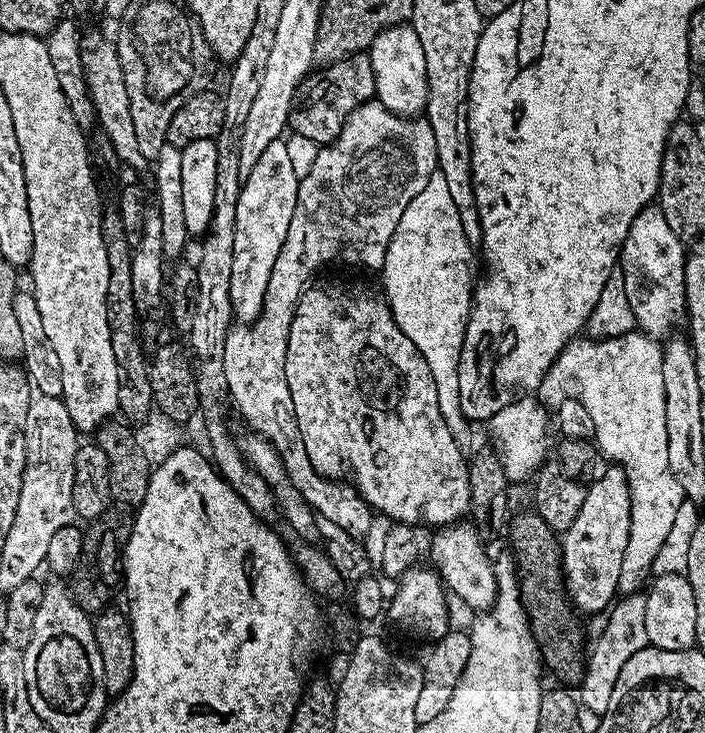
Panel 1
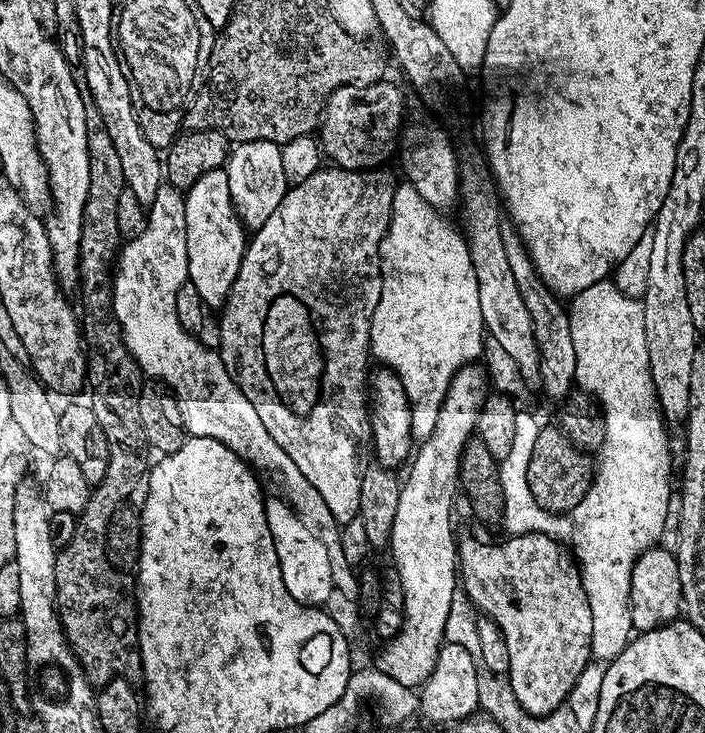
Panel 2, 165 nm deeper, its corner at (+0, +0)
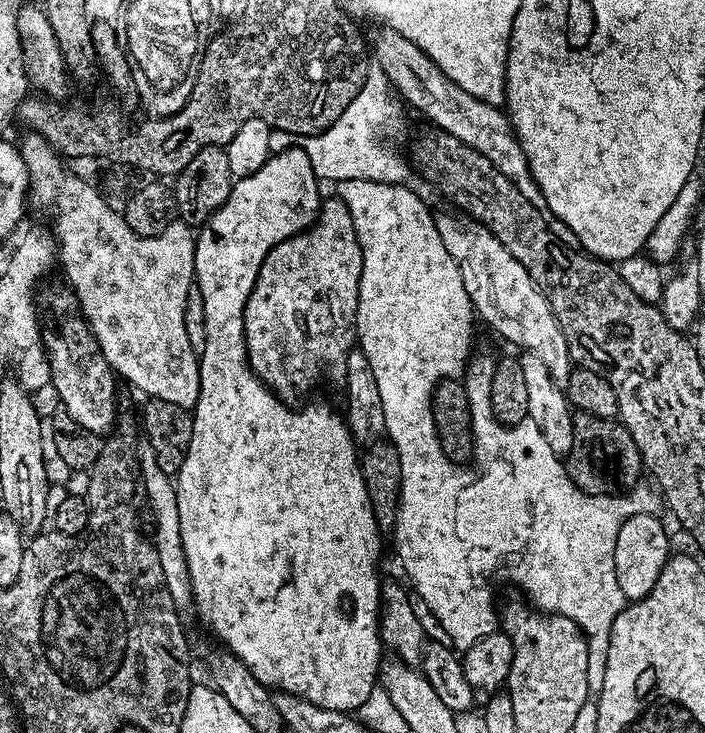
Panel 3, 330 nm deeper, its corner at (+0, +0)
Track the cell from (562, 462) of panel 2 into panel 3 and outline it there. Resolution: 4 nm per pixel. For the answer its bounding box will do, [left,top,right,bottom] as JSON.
[566,412,642,496]

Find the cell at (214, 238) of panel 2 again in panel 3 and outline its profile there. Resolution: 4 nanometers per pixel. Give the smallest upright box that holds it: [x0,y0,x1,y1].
[174,147,382,713]

